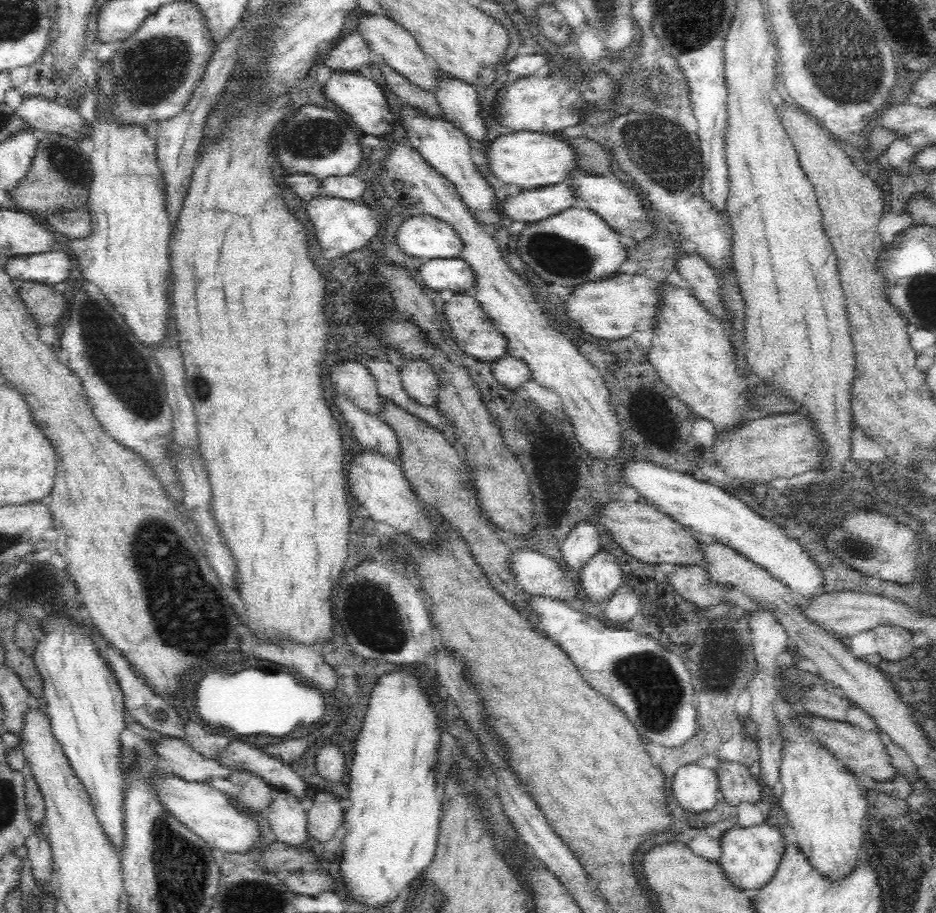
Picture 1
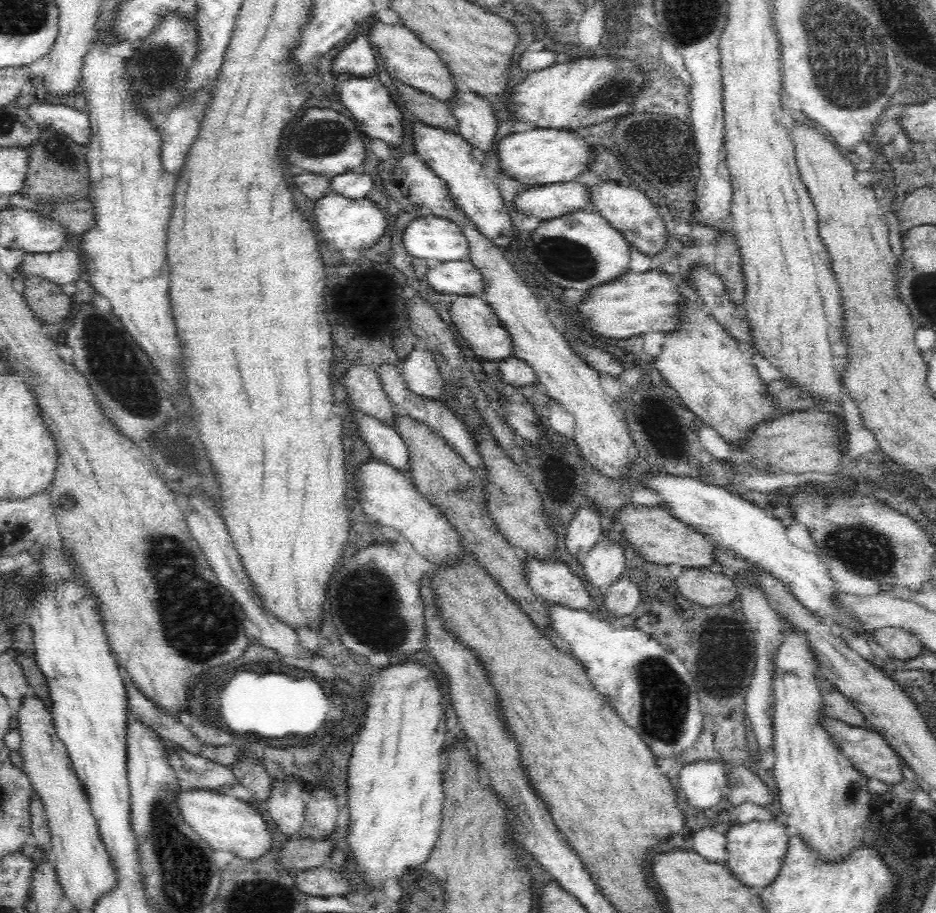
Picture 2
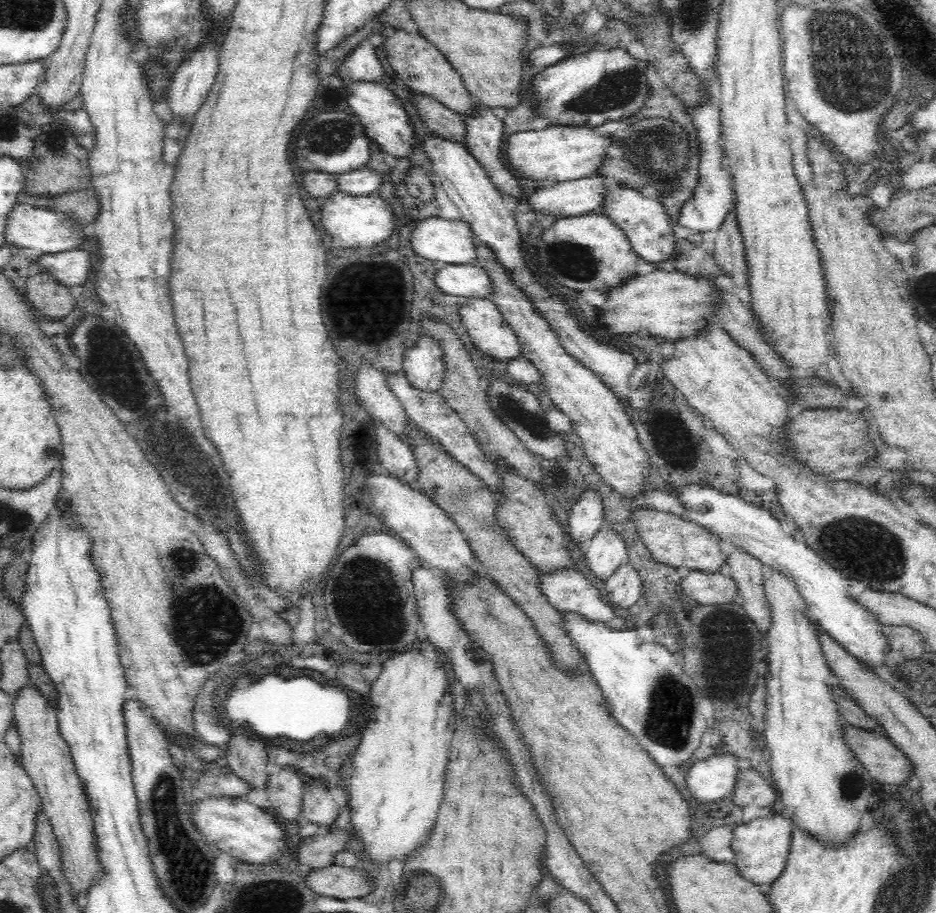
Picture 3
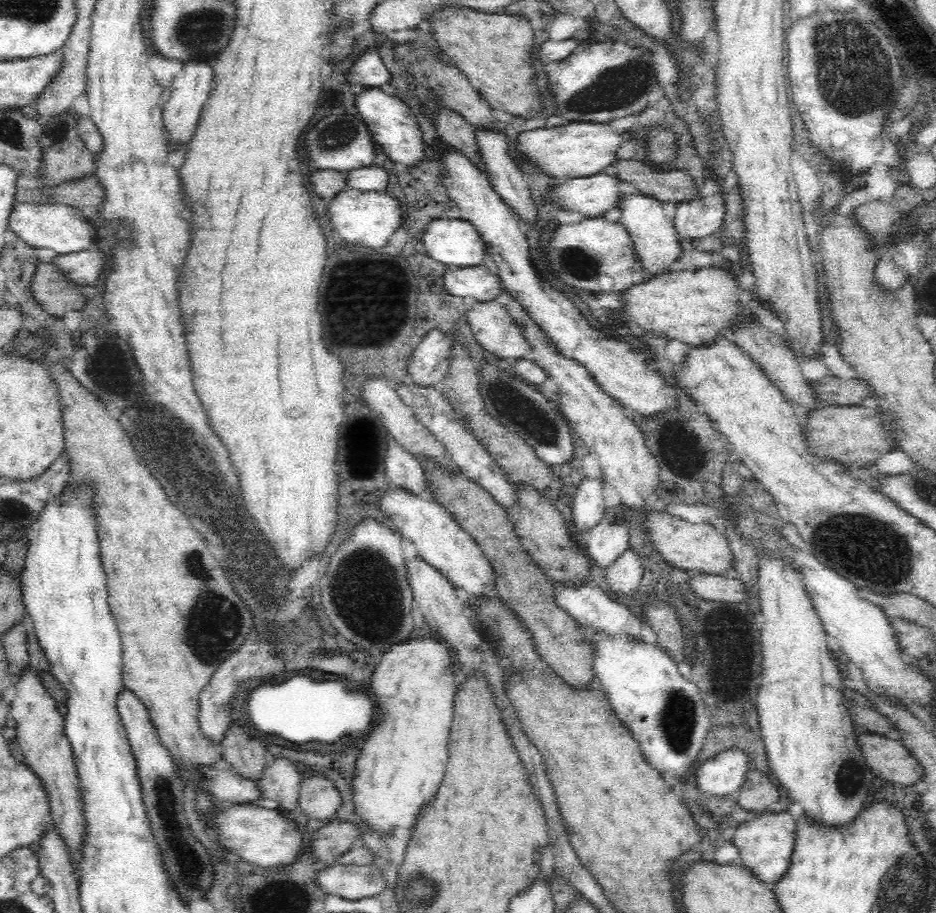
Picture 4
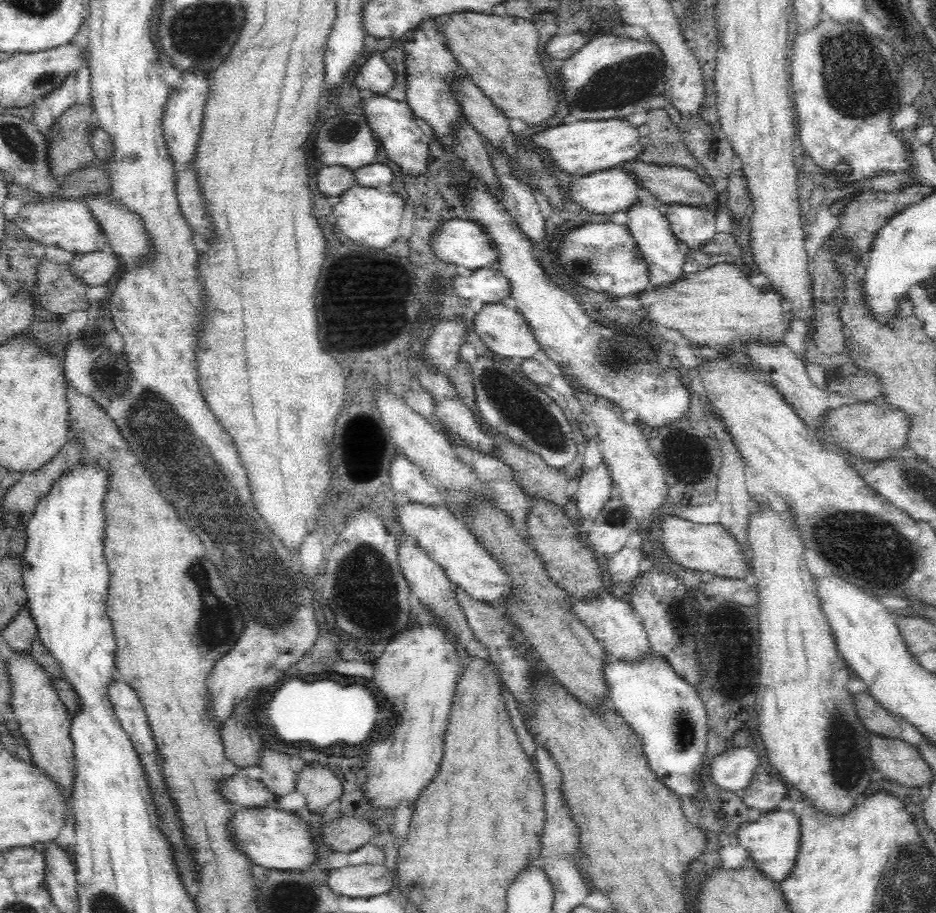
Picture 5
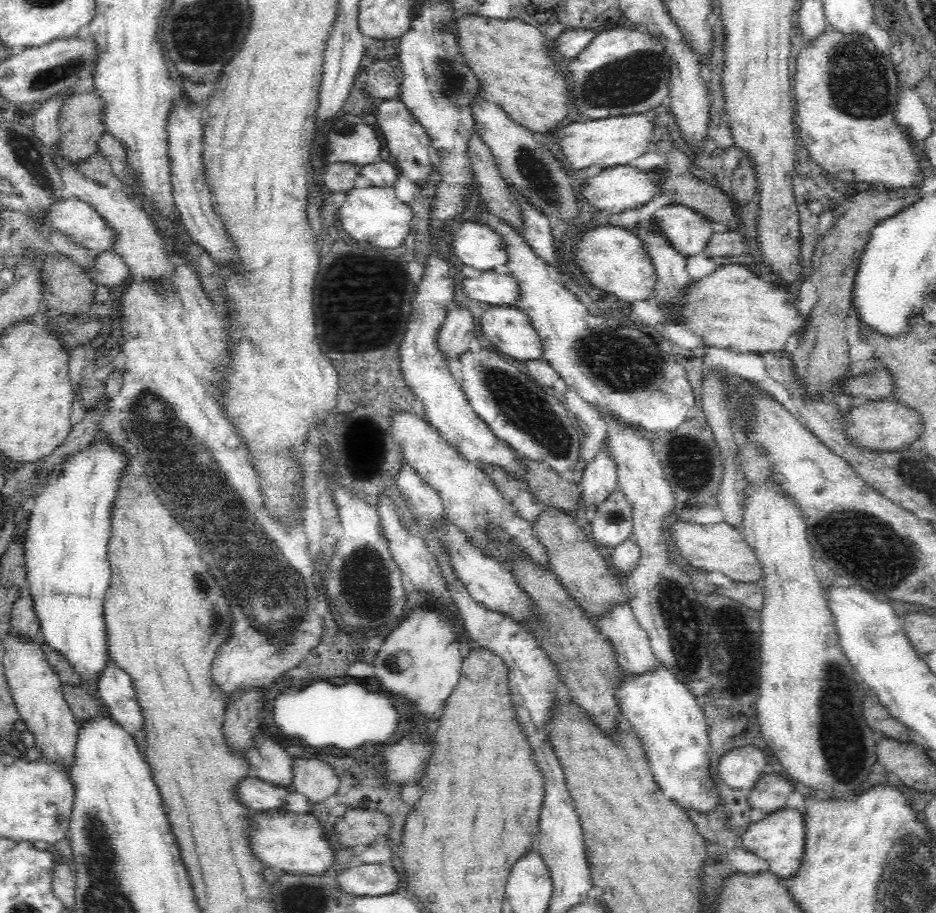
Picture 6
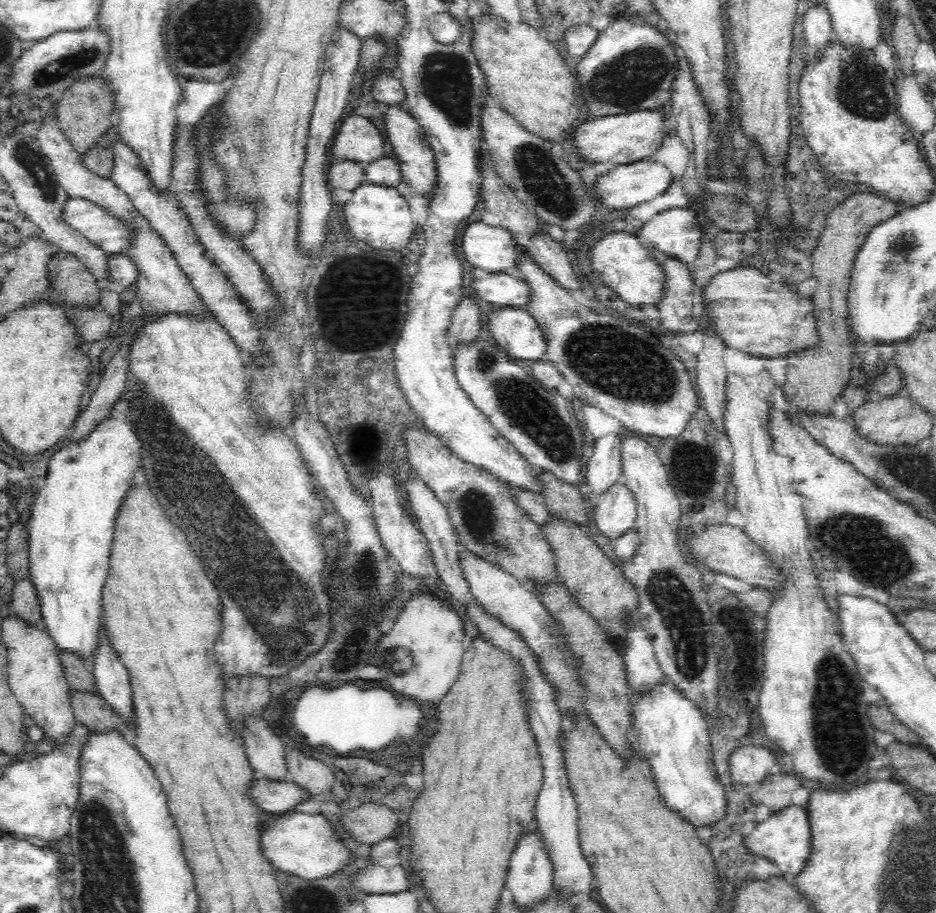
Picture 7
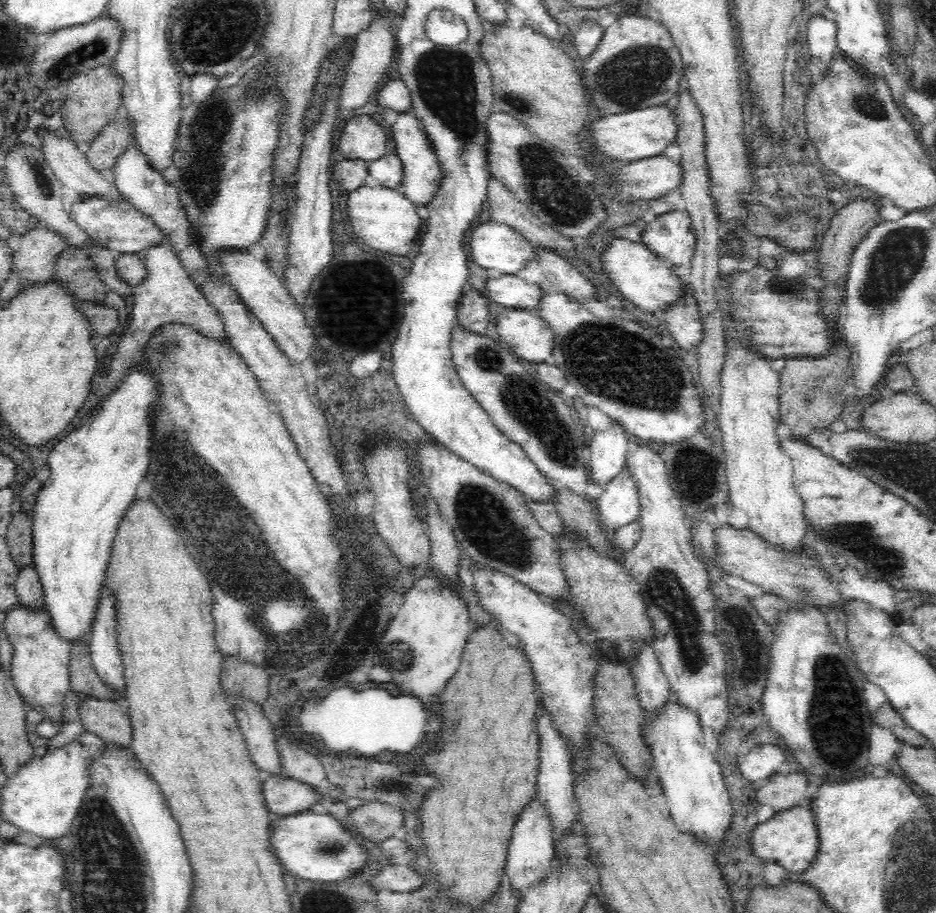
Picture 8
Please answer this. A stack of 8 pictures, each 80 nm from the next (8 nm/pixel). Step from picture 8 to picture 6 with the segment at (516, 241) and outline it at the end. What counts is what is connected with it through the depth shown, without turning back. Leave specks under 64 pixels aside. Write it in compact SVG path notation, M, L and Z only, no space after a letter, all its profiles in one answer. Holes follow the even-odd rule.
M464 220L449 234L450 256L476 270L506 265L506 245L498 233L484 223Z

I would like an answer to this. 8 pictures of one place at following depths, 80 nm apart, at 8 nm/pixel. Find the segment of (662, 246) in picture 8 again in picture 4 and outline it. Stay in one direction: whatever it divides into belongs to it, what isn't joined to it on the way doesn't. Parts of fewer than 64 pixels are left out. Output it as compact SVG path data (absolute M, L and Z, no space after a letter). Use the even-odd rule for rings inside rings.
M706 166L705 178L719 184L709 196L696 196L682 201L676 207L675 226L677 234L685 238L696 239L718 233L722 227L726 210L726 192L720 177Z

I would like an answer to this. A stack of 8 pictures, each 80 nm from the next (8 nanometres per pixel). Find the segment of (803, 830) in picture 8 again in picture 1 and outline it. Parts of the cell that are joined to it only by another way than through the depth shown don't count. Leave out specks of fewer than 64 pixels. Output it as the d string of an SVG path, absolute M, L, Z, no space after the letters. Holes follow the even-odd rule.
M766 823L748 828L728 829L720 838L720 858L716 860L722 873L730 883L740 890L762 888L774 876L784 854L785 846L782 833Z

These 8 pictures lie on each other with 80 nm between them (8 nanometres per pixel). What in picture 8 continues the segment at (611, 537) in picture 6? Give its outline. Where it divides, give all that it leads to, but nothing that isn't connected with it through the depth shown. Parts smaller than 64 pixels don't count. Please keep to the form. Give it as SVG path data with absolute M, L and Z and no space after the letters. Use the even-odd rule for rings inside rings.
M622 469L612 482L604 486L595 507L601 526L608 534L625 529L637 521L641 510L640 499L628 469Z

